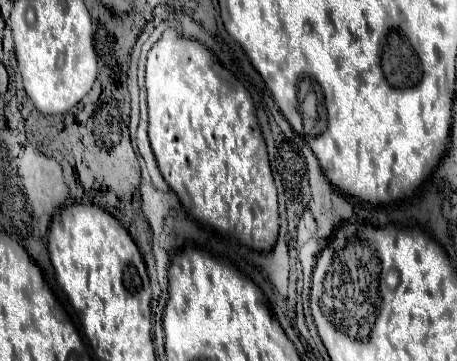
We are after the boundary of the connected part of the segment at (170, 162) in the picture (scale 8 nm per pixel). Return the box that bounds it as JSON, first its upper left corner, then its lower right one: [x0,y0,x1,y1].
[145,30,279,252]

